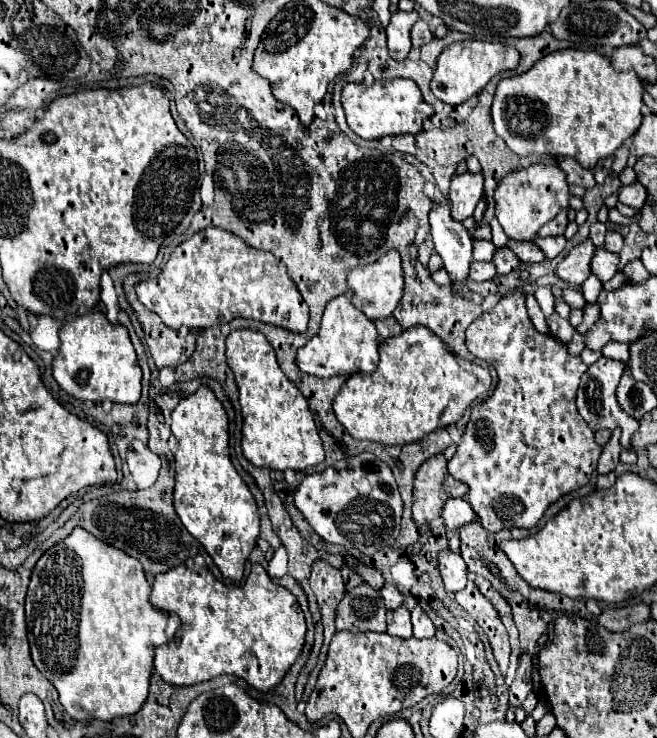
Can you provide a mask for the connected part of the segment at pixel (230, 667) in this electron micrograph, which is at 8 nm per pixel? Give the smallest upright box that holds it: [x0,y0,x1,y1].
[151,558,305,692]

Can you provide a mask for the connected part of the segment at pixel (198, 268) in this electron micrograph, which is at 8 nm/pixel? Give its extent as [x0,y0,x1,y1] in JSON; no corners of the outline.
[135,228,309,334]

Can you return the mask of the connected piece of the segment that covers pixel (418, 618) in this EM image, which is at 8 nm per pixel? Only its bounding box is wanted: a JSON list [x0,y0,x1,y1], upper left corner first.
[411,606,435,638]

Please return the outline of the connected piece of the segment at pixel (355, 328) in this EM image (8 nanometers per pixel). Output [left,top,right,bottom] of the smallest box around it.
[295,294,379,378]

